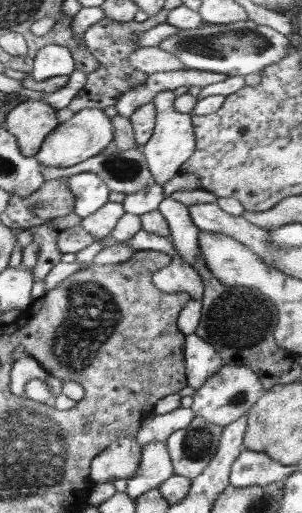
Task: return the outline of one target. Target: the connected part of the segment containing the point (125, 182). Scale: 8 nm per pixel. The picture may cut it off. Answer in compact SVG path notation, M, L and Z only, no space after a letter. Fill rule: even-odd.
M113 143L109 144L108 147L101 151L99 155L94 156L88 161L79 163L78 165L72 166L68 170L63 170L57 167L46 167L40 165L41 176L45 180L54 180L62 178L64 175L75 176L79 173L93 173L101 178L111 191L119 191L119 193L125 193L131 195L131 193L137 193L137 191L143 191L151 185L155 185L155 178L148 169L146 158L137 149L125 149L121 151Z

